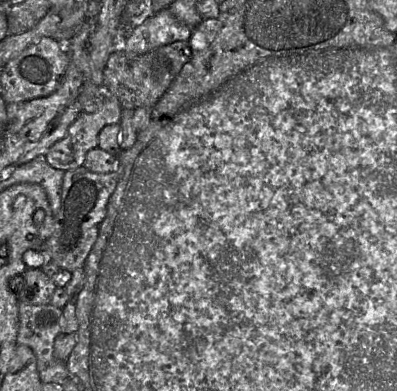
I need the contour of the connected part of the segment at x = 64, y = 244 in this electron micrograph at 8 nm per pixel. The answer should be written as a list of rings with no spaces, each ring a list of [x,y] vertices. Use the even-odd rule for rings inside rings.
[[[119,157],[118,159],[117,169],[109,173],[93,172],[84,165],[64,173],[61,206],[54,215],[51,234],[43,243],[40,251],[47,251],[52,261],[71,273],[84,267],[85,261],[97,240],[100,224],[106,217],[109,199],[123,173],[123,166]]]

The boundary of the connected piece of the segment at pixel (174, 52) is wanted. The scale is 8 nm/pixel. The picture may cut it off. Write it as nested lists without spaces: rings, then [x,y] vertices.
[[[189,40],[176,41],[145,54],[114,51],[110,54],[103,70],[102,89],[116,97],[122,109],[135,110],[140,107],[154,107],[190,57]]]

